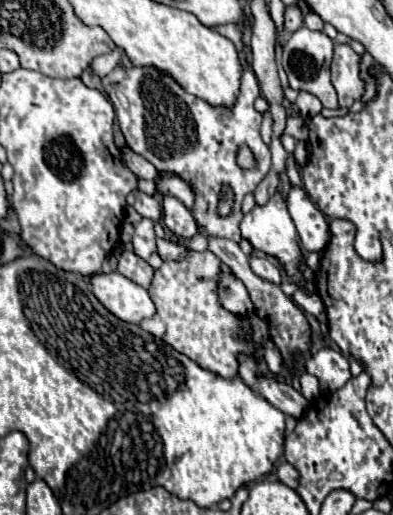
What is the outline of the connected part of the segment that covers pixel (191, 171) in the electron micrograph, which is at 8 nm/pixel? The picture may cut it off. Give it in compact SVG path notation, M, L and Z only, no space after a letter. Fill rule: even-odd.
M115 67L109 75L105 75L101 79L103 89L107 93L107 97L113 101L115 107L115 115L117 115L117 123L127 139L127 145L141 157L145 157L149 163L155 165L155 169L159 171L175 171L183 181L191 183L197 195L195 205L193 205L193 215L195 221L199 223L199 229L205 235L219 235L219 237L227 237L231 241L241 241L239 235L239 223L243 219L241 213L241 201L247 193L251 193L257 183L269 173L271 169L271 153L269 147L263 143L261 135L259 135L259 127L261 127L261 113L255 111L253 101L259 97L259 81L255 77L255 73L243 69L241 73L241 87L239 87L239 97L235 101L233 107L215 107L209 105L207 101L187 93L171 75L165 75L163 71L155 69L155 67ZM241 145L247 145L255 157L255 169L241 169L237 165L237 149ZM221 187L231 187L233 189L233 209L227 217L219 215L217 207L221 201Z

